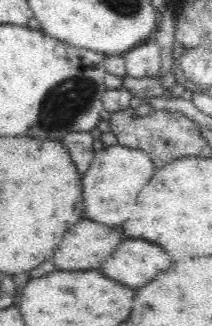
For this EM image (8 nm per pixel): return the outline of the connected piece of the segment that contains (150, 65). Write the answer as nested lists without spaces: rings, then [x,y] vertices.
[[[154,37],[133,47],[122,56],[128,75],[138,78],[160,75],[161,49]]]

